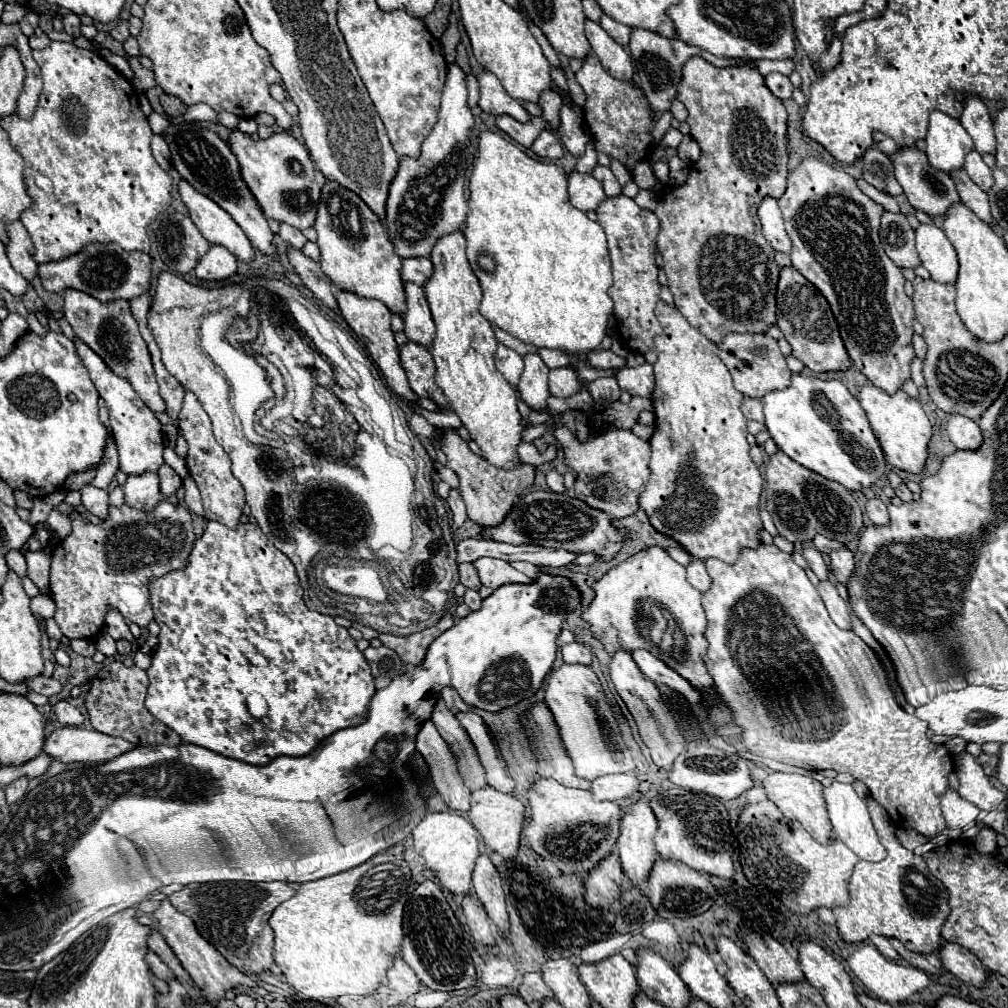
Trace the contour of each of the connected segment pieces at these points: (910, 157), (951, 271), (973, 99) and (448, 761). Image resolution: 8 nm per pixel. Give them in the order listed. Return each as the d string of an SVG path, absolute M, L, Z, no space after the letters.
M914 146L910 148L902 148L898 154L890 156L894 166L896 166L896 178L900 182L900 186L904 188L904 194L908 198L908 202L916 208L922 210L930 216L946 216L948 210L960 202L960 196L956 192L956 186L952 182L952 178L948 174L942 174L940 170L934 170L928 162L926 162L926 154L916 150Z
M920 224L920 228L916 230L916 250L934 282L942 284L956 282L958 278L956 250L946 238L942 228L938 228L936 224L932 226Z
M968 96L964 102L964 112L960 116L960 124L974 140L974 150L978 154L994 154L996 152L996 136L994 126L988 116L984 102L978 96Z
M424 722L422 730L416 738L416 750L424 756L432 782L450 810L468 812L472 792L466 788L464 780L458 774L454 754L450 754L450 746L446 746L444 738L438 734L432 722Z

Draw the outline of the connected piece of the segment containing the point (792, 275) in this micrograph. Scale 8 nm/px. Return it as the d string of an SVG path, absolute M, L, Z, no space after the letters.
M782 268L778 282L778 328L784 332L788 344L792 346L792 356L804 362L812 372L838 372L848 370L852 360L840 336L836 318L830 310L828 300L820 290L808 282L796 268Z

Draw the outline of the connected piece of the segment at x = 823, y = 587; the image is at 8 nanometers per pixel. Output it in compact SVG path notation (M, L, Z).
M820 582L818 592L820 592L820 598L822 598L830 618L836 622L836 626L844 628L844 630L852 630L848 602L840 598L840 594L836 592L836 586L832 582Z

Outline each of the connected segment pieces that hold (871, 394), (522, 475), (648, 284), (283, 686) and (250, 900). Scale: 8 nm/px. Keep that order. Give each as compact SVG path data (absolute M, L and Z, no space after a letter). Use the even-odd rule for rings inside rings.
M866 384L860 390L858 400L862 402L862 408L870 418L872 430L884 450L886 462L898 470L920 474L924 470L924 464L928 458L928 442L932 438L932 424L924 414L920 402L910 398L904 390L898 390L896 394L890 396L872 384Z
M448 430L444 440L442 440L442 452L446 456L446 466L452 468L460 478L458 490L466 502L468 518L474 524L478 524L480 528L500 526L504 522L506 514L510 512L514 498L534 482L534 466L522 464L522 466L512 468L512 470L496 468L496 466L488 464L486 460L482 460L480 456L476 456L474 452L470 452L466 440L456 436L452 430Z
M624 194L602 200L596 208L596 216L608 240L614 276L614 284L610 286L608 296L614 300L614 316L620 322L622 341L630 350L644 354L654 348L654 336L662 334L662 328L654 316L654 306L660 300L658 268L654 264L660 222L654 212L640 208L632 198Z
M208 522L204 534L200 538L196 538L196 542L194 542L188 566L184 570L172 570L160 578L152 578L148 588L150 588L150 602L154 608L154 620L160 626L160 633L158 634L158 646L152 652L151 666L148 668L150 686L146 692L144 706L148 708L148 712L154 718L158 718L168 728L172 728L182 738L184 744L204 746L212 752L218 752L222 756L242 760L248 764L268 764L272 758L276 758L280 754L304 756L310 750L314 750L324 738L334 734L336 730L348 728L348 726L358 726L358 724L366 722L368 704L370 704L370 698L374 696L374 678L370 674L370 666L368 666L364 654L356 648L356 642L348 634L348 630L338 626L334 622L334 618L318 614L318 612L310 612L304 606L302 588L300 588L292 562L278 548L274 548L274 544L262 534L258 524L246 522L246 524L238 524L236 528L228 528L220 522ZM250 692L262 694L264 700L268 702L266 718L258 720L258 736L254 730L256 718L252 718L246 710L246 696Z
M212 882L212 884L188 884L184 890L174 892L168 900L170 904L180 910L182 914L190 916L202 934L204 940L208 940L232 966L236 966L244 974L260 975L269 970L272 962L272 946L274 946L274 932L270 930L268 918L272 910L282 904L284 900L294 896L294 888L288 882Z

